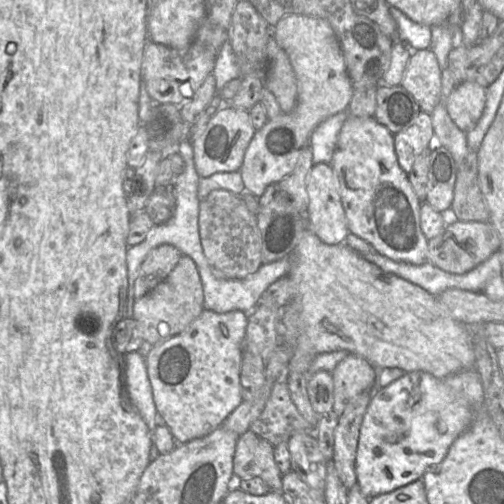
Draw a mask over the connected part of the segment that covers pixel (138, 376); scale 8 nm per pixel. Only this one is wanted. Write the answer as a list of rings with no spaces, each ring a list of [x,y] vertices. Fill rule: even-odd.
[[[134,351],[125,355],[124,363],[129,398],[153,432],[161,420],[153,400],[145,358],[139,351]]]

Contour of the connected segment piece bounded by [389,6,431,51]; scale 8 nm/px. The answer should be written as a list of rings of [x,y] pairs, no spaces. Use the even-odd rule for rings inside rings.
[[[389,6],[389,12],[396,23],[399,41],[405,42],[412,51],[429,49],[431,43],[431,28],[409,19],[403,12]]]

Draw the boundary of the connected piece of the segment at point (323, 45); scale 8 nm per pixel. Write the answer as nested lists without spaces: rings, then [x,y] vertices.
[[[290,14],[285,15],[275,26],[270,27],[271,36],[289,57],[297,81],[298,97],[296,106],[291,112],[281,112],[276,117],[268,119],[262,128],[255,131],[245,152],[240,173],[246,188],[245,192],[250,192],[257,198],[263,194],[268,185],[277,184],[292,173],[302,150],[309,145],[312,131],[327,118],[347,111],[354,90],[339,40],[326,20],[319,17]]]

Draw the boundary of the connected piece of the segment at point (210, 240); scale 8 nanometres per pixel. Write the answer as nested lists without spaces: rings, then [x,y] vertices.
[[[224,189],[213,190],[200,201],[198,221],[204,254],[217,277],[244,279],[263,264],[257,217],[249,211],[242,195]]]

